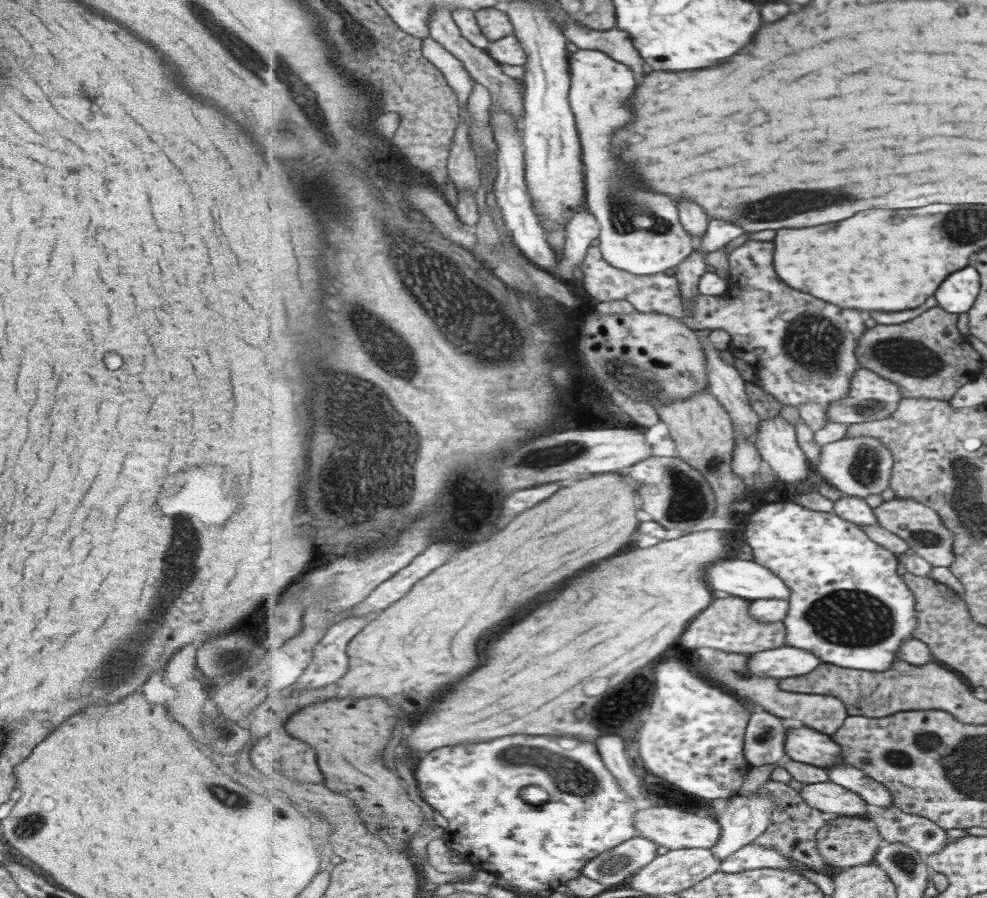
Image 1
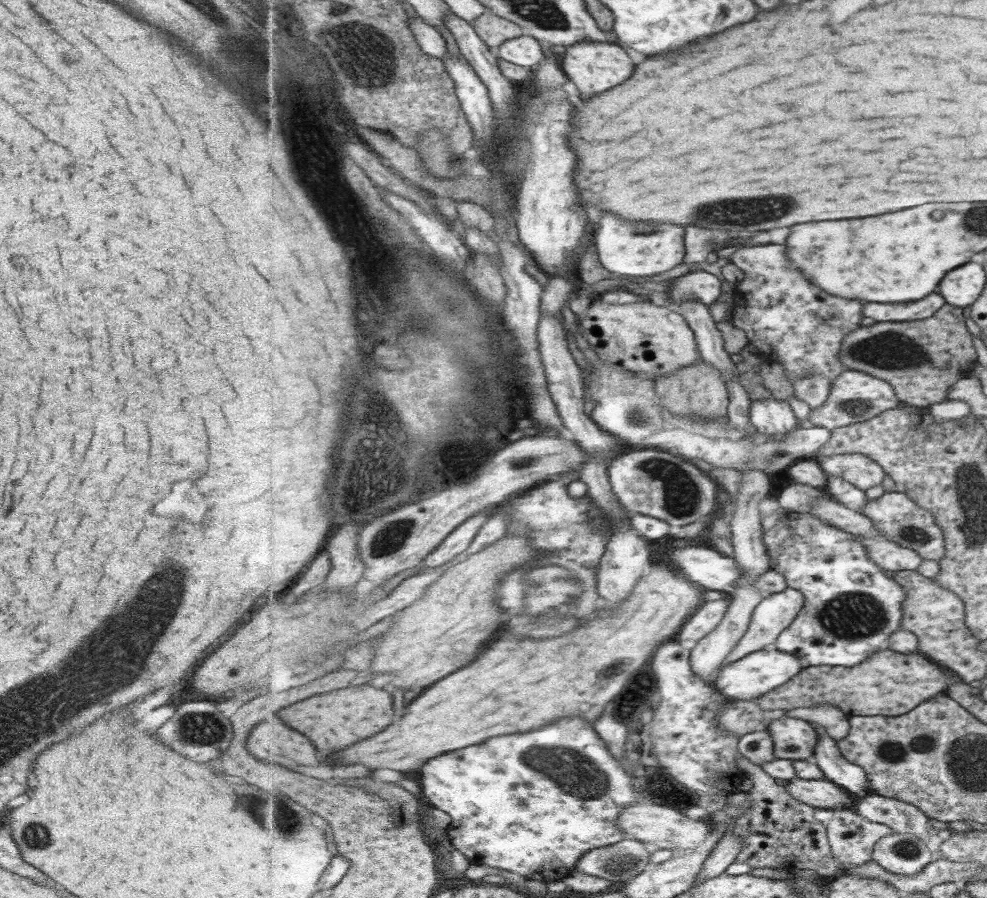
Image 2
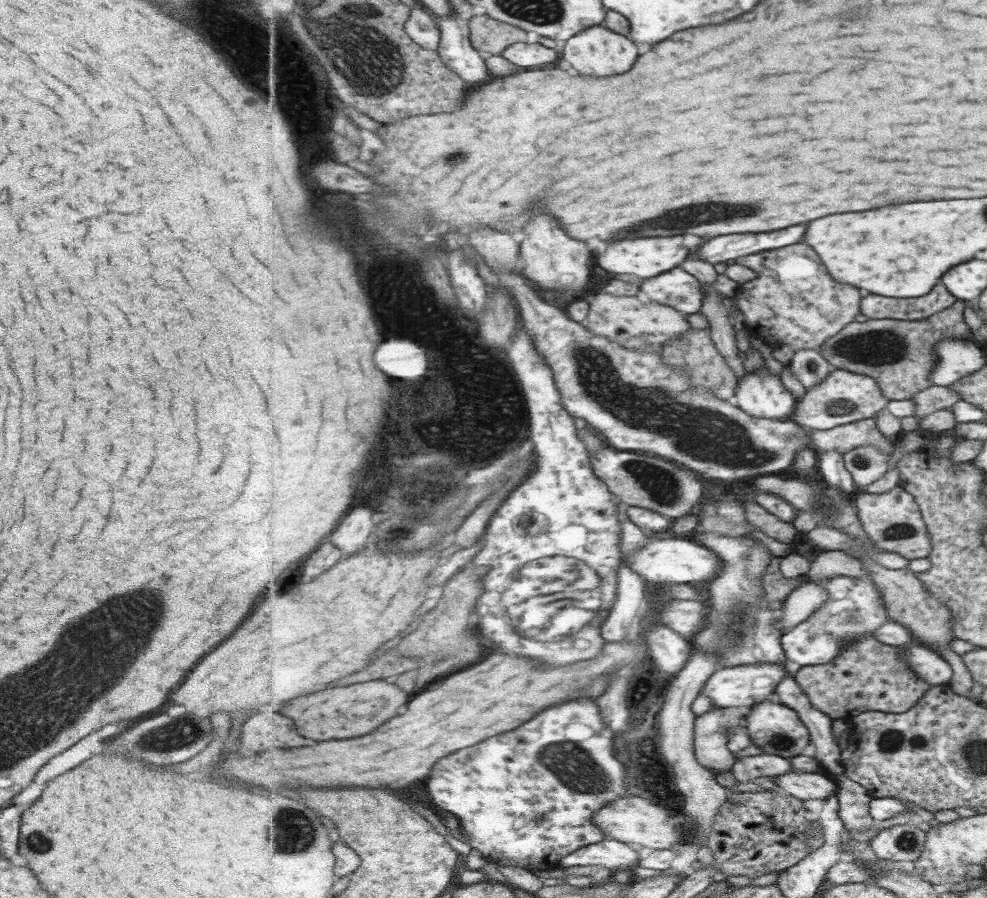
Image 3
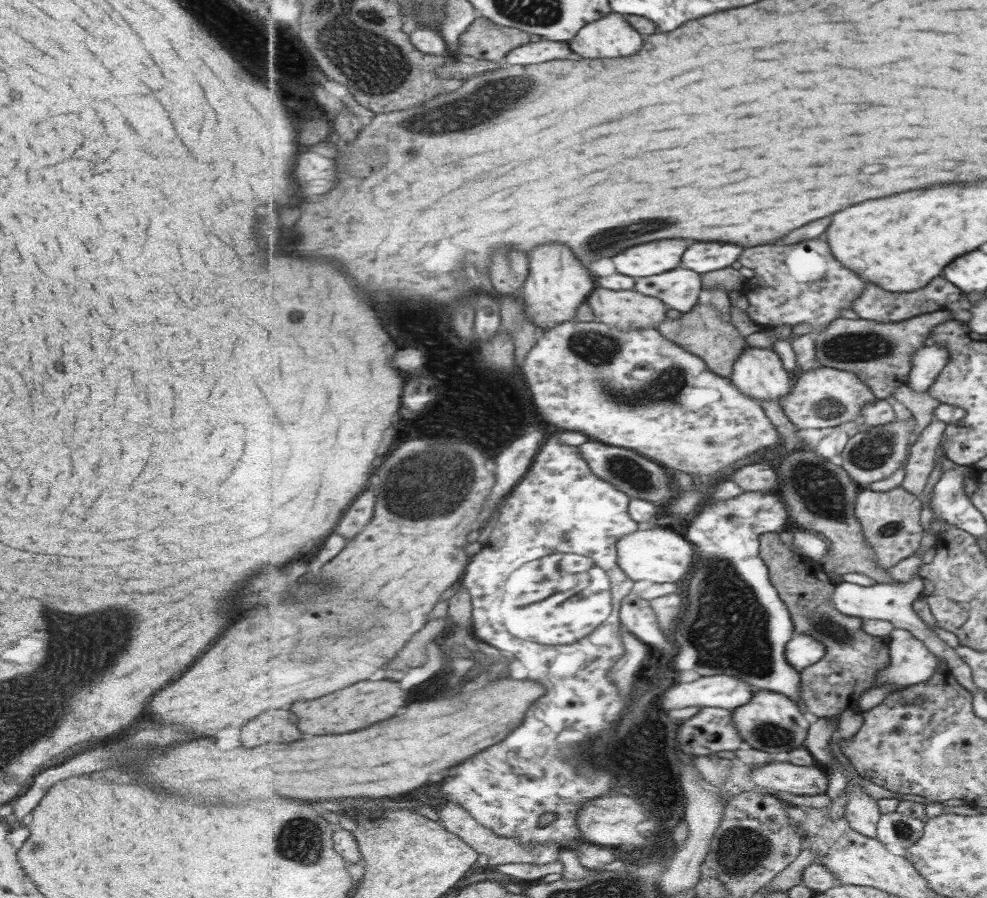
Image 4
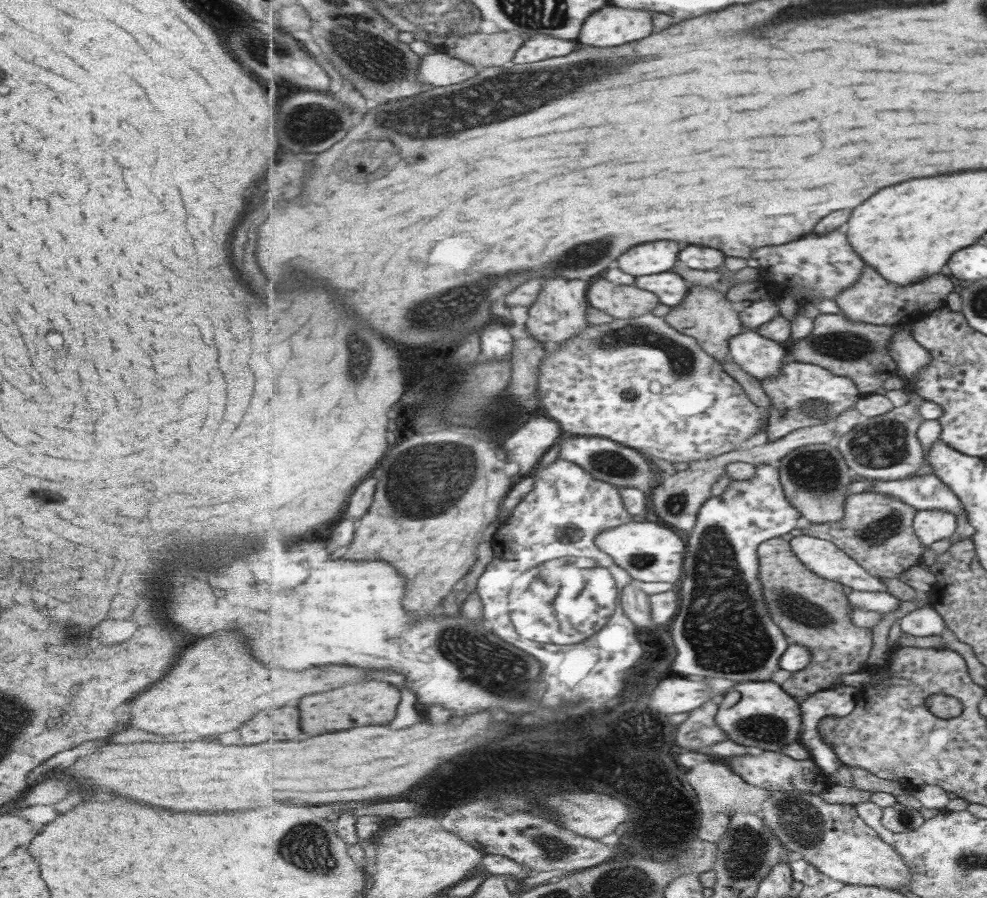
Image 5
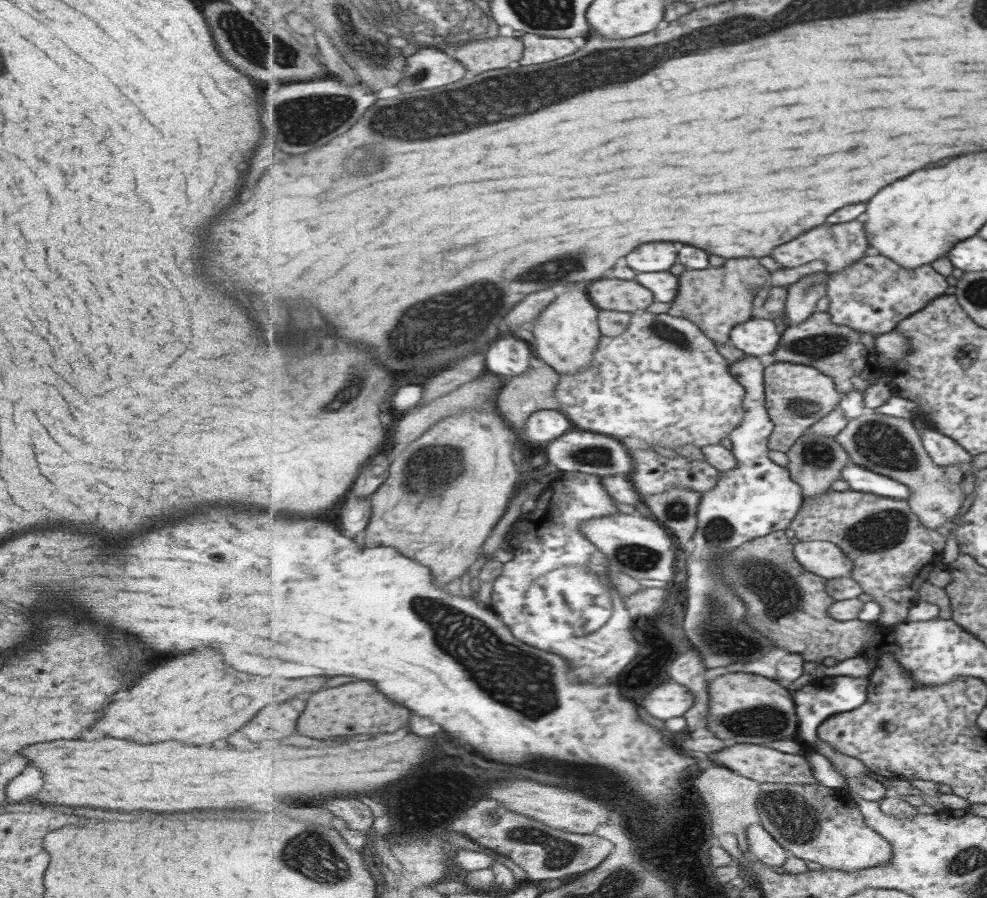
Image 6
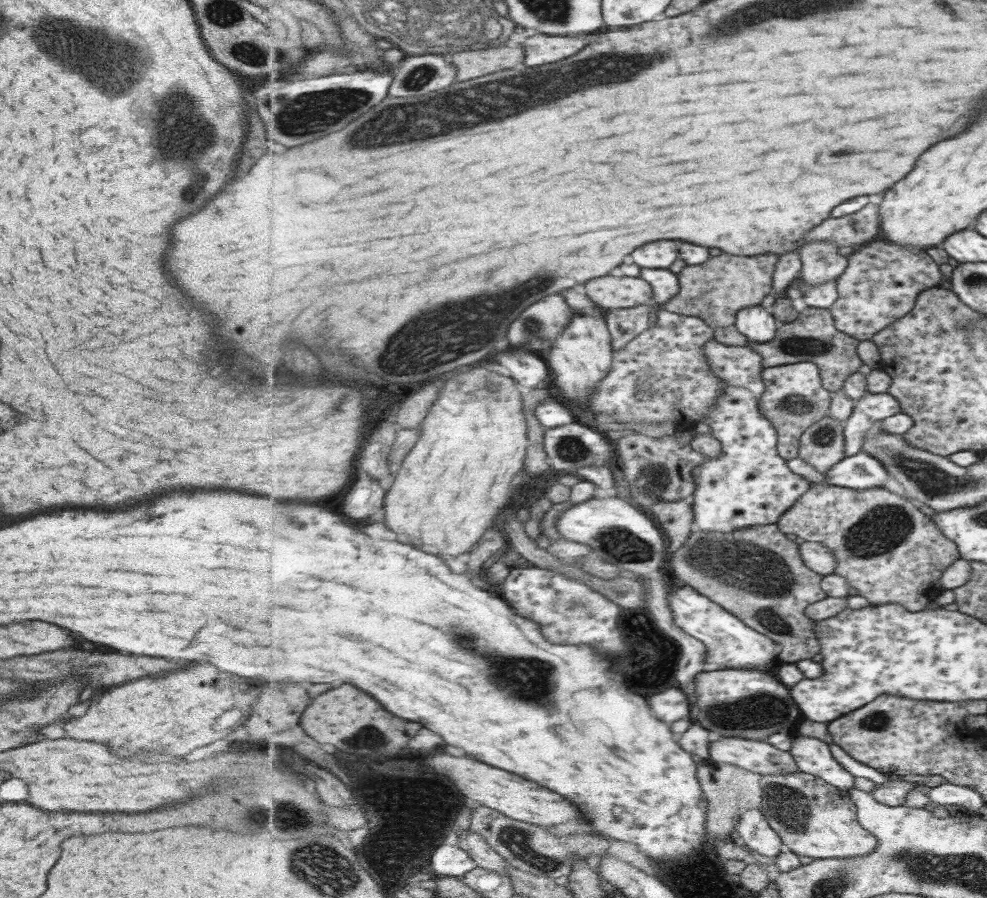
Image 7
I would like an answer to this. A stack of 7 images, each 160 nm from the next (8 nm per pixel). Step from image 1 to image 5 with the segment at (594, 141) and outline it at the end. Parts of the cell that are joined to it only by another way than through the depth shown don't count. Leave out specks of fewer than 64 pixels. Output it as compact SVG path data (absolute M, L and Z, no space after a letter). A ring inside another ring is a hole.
M604 6L587 18L578 42L609 48L645 40L654 33L654 13L645 9ZM647 242L643 246L631 248L619 258L621 268L633 276L647 276L669 272L679 260L679 242Z

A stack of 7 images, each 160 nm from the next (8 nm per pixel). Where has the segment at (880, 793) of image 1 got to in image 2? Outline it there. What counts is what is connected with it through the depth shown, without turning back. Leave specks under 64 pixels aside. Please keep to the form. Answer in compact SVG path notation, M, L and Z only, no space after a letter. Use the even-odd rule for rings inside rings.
M817 728L819 743L815 756L811 759L816 763L829 781L847 789L860 800L875 794L870 787L865 770L857 764L847 761L840 751L838 741Z

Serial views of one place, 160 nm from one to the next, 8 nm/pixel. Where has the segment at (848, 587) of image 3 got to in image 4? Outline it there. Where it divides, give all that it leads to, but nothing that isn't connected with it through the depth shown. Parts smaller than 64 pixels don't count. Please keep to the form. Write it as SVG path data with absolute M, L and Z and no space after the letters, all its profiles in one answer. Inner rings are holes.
M795 633L786 650L786 659L799 670L817 664L826 656L826 646L809 634Z

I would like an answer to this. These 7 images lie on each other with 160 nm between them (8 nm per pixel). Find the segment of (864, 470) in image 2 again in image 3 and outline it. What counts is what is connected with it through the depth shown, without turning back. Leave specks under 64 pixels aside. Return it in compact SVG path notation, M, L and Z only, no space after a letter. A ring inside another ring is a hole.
M861 445L844 454L846 467L854 476L855 482L863 489L879 478L883 478L889 470L890 456L875 445Z

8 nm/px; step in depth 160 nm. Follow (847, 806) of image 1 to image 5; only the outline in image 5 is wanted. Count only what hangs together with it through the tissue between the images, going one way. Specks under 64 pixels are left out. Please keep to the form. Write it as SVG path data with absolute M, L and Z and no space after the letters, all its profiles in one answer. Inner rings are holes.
M755 750L747 756L726 758L727 765L737 771L748 783L770 791L791 792L792 790L812 791L819 794L828 788L833 780L811 759L795 760L782 751Z

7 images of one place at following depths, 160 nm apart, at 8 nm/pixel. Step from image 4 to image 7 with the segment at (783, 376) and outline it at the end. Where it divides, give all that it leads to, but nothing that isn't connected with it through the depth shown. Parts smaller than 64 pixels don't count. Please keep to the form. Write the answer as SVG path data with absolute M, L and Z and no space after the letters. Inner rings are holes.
M757 305L741 309L735 326L751 343L764 343L773 341L778 336L779 322L769 309Z

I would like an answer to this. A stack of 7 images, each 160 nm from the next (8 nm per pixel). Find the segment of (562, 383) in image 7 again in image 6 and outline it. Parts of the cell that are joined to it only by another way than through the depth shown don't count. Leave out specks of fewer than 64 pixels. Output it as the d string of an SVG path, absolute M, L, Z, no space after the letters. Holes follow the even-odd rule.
M579 288L559 295L530 325L535 338L532 343L535 355L560 374L575 374L587 368L594 361L595 351L604 335L599 324L599 311L596 304Z

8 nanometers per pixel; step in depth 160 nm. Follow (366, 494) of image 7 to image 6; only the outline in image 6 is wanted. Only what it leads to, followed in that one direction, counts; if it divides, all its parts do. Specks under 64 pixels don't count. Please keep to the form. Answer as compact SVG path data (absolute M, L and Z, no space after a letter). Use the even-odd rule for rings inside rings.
M348 497L341 512L341 530L347 536L355 536L370 526L372 519L371 497Z

